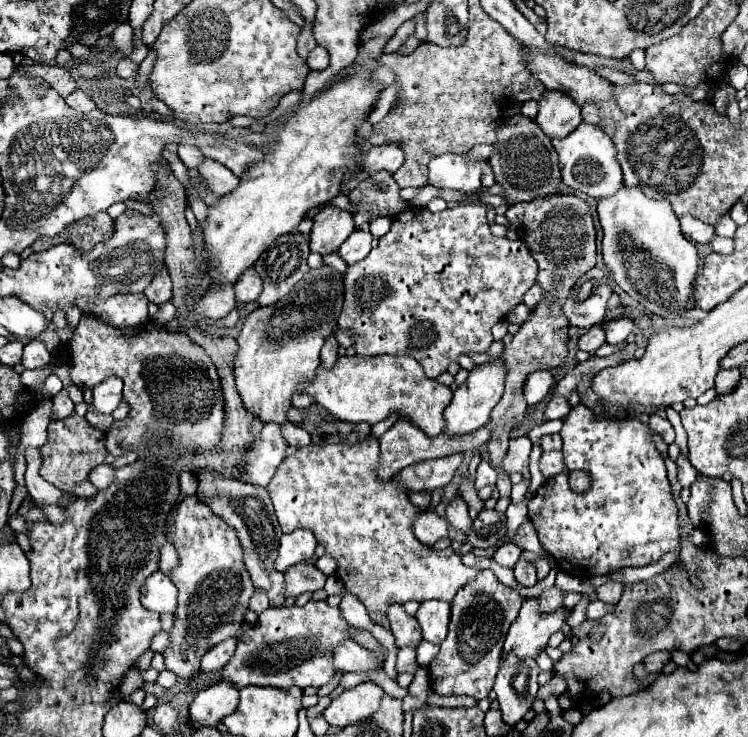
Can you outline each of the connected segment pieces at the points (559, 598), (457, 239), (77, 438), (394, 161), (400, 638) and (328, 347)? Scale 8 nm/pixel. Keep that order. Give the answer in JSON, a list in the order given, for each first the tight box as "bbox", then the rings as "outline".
[{"bbox":[539,585,563,613],"outline":[[[553,585],[551,589],[547,589],[547,591],[539,597],[539,605],[541,605],[541,607],[539,607],[541,613],[557,611],[559,607],[563,607],[563,591]]]},{"bbox":[339,201,537,379],"outline":[[[479,201],[475,203],[459,203],[451,209],[445,209],[441,213],[431,213],[429,209],[425,207],[409,207],[407,211],[399,213],[395,219],[393,219],[393,225],[389,229],[387,235],[383,235],[377,243],[377,247],[371,249],[371,253],[359,261],[359,263],[353,263],[347,267],[347,273],[345,273],[345,279],[343,279],[343,285],[345,285],[345,303],[343,303],[343,311],[341,311],[341,317],[339,317],[339,327],[341,329],[349,329],[351,331],[351,339],[353,339],[353,349],[357,355],[361,357],[377,357],[377,355],[409,355],[413,359],[417,359],[423,369],[425,369],[425,375],[429,379],[437,379],[441,373],[447,371],[447,365],[451,361],[455,361],[459,355],[469,355],[469,353],[485,353],[489,347],[489,343],[493,341],[491,337],[491,327],[505,319],[505,315],[523,301],[523,295],[525,291],[529,291],[533,285],[535,285],[535,279],[537,279],[537,263],[535,259],[531,257],[527,245],[523,245],[523,241],[509,241],[507,237],[493,237],[491,231],[489,231],[489,225],[487,225],[487,207]]]},{"bbox":[39,415,107,493],"outline":[[[73,415],[73,417],[65,417],[61,421],[51,421],[47,427],[47,443],[43,447],[39,447],[41,453],[41,469],[39,475],[55,485],[57,489],[71,493],[73,487],[81,481],[89,479],[89,473],[95,465],[101,465],[107,449],[105,449],[105,433],[91,427],[89,421],[85,417]]]},{"bbox":[363,145,403,175],"outline":[[[381,145],[381,147],[371,147],[363,155],[363,171],[367,175],[373,175],[377,171],[389,171],[395,173],[403,165],[403,151],[397,145]]]},{"bbox":[387,605,421,647],"outline":[[[391,605],[391,609],[387,609],[387,619],[391,623],[391,631],[395,635],[395,641],[399,647],[405,645],[419,645],[421,643],[421,629],[419,623],[413,615],[407,615],[403,605]]]},{"bbox":[321,337,339,367],"outline":[[[327,337],[323,349],[321,349],[321,367],[331,367],[337,361],[337,351],[339,351],[339,343],[335,341],[335,337]]]}]

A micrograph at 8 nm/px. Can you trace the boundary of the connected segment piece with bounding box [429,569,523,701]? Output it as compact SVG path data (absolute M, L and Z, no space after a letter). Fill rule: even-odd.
M489 569L481 571L477 579L457 591L451 603L449 635L429 663L429 681L437 695L471 695L477 701L489 695L499 669L507 629L515 621L521 603L523 597L513 587L503 585Z

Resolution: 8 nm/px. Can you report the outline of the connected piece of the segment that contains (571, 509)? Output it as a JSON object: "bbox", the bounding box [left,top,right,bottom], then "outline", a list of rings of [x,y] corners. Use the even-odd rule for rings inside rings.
{"bbox":[529,403,679,579],"outline":[[[579,403],[565,417],[559,435],[563,439],[563,457],[567,469],[537,489],[529,503],[529,519],[537,529],[543,549],[555,557],[561,571],[581,579],[609,575],[623,567],[643,567],[657,563],[665,553],[679,547],[679,509],[667,479],[665,461],[657,451],[647,425],[637,419],[597,419],[585,405]],[[575,469],[585,471],[591,477],[591,485],[583,493],[575,493],[569,487],[569,471]]]}

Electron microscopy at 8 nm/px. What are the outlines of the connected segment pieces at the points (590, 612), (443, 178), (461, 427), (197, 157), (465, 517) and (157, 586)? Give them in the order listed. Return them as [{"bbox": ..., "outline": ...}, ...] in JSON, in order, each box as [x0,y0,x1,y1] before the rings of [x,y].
[{"bbox":[587,601,613,621],"outline":[[[593,601],[593,603],[589,603],[589,607],[587,607],[587,619],[595,619],[595,621],[599,621],[603,615],[607,615],[607,613],[611,613],[611,609],[613,609],[613,605],[607,605],[607,603],[603,603],[603,601]]]},{"bbox":[429,153,485,193],"outline":[[[445,153],[429,163],[429,183],[439,189],[471,193],[479,189],[485,161],[467,161],[463,153]]]},{"bbox":[445,355,505,435],"outline":[[[503,355],[499,357],[491,357],[487,363],[483,365],[477,365],[467,381],[463,385],[457,387],[457,391],[453,393],[453,399],[447,407],[447,413],[445,413],[445,433],[449,435],[465,435],[465,433],[471,433],[479,427],[483,427],[487,421],[489,421],[489,415],[493,411],[493,407],[497,405],[497,401],[501,399],[503,395],[503,381],[505,381],[505,361],[503,361]]]},{"bbox":[179,145,205,169],"outline":[[[179,145],[179,159],[187,165],[187,169],[197,169],[205,161],[205,155],[201,153],[199,147]]]},{"bbox":[447,495,473,531],"outline":[[[457,495],[457,497],[453,497],[451,501],[449,501],[449,505],[447,505],[447,521],[455,527],[455,529],[459,529],[459,531],[467,531],[471,525],[473,525],[473,521],[471,521],[471,517],[469,517],[469,507],[467,507],[467,503]]]},{"bbox":[141,571,177,613],"outline":[[[155,571],[147,581],[141,585],[141,603],[145,609],[155,613],[175,613],[177,609],[177,587],[169,581],[167,575]]]}]

